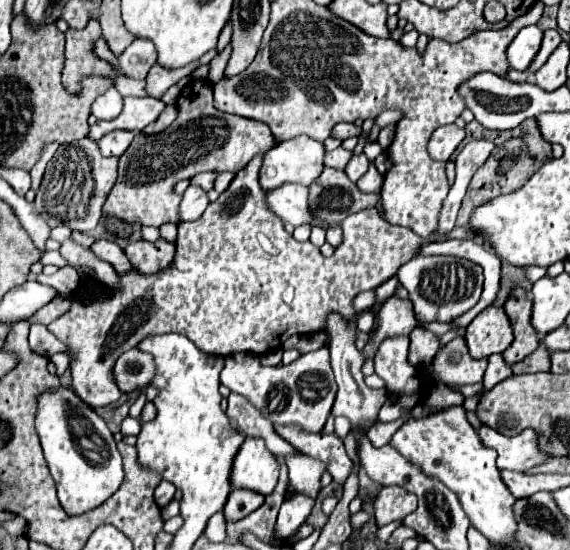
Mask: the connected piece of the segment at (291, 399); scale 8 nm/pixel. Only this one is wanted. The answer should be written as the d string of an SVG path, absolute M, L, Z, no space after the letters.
M326 348L302 354L288 366L262 366L260 358L254 354L230 354L224 358L224 368L220 372L220 384L248 396L252 404L274 424L296 422L306 432L322 432L326 418L332 410L336 396L336 380L330 368L330 354Z

